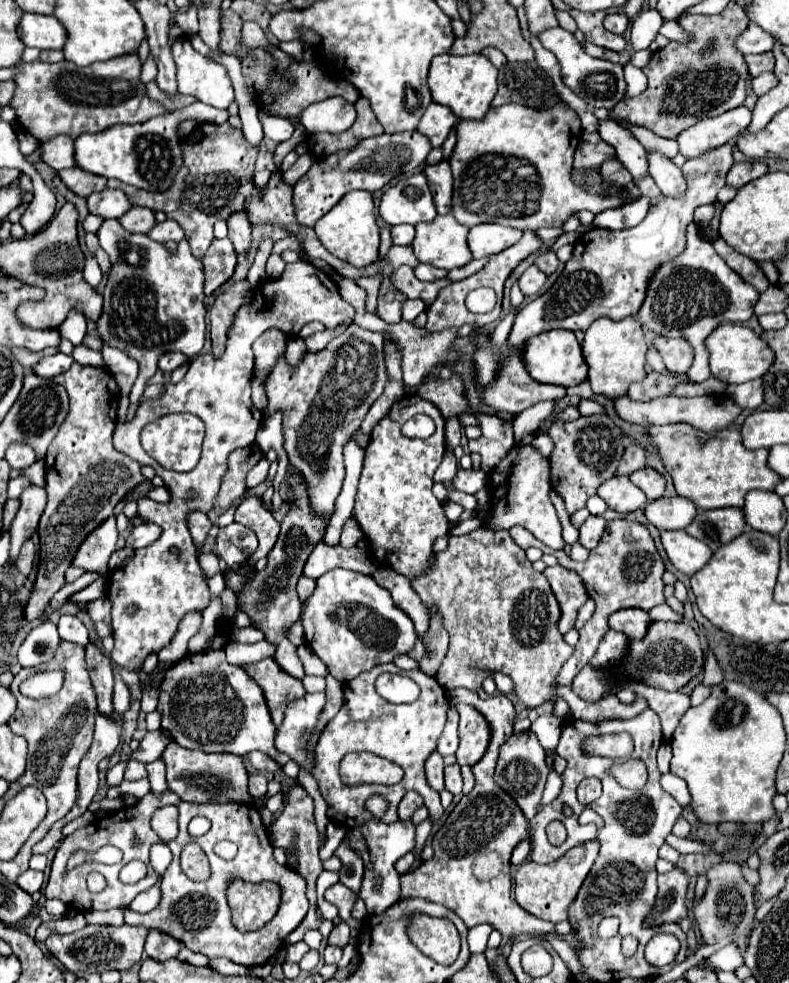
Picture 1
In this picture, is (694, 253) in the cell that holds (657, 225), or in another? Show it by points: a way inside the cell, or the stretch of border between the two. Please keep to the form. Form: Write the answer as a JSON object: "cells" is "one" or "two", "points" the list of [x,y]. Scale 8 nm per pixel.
{"cells":"two","points":[[654,273],[659,266],[662,266],[662,263],[670,262],[676,255],[680,255],[684,251],[687,241],[687,226],[694,222]]}

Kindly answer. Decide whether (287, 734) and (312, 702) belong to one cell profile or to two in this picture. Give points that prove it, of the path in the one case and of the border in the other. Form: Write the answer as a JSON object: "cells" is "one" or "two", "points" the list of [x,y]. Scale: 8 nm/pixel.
{"cells":"one","points":[[294,732]]}

